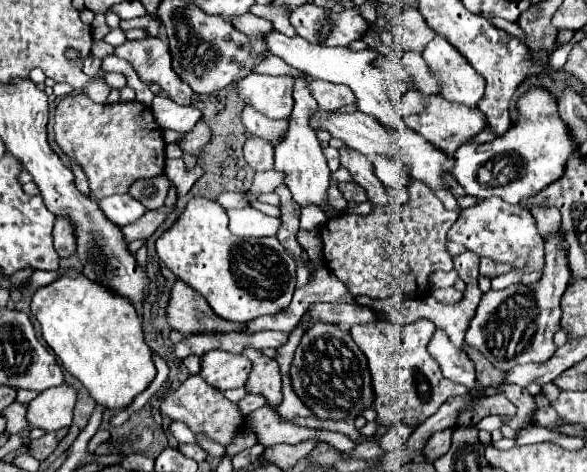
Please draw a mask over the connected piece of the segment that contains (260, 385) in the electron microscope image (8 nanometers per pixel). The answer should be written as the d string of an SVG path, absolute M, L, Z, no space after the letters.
M246 348L246 352L242 354L252 362L252 372L246 382L246 392L260 394L266 398L268 406L278 408L282 404L282 380L278 362L254 348Z

